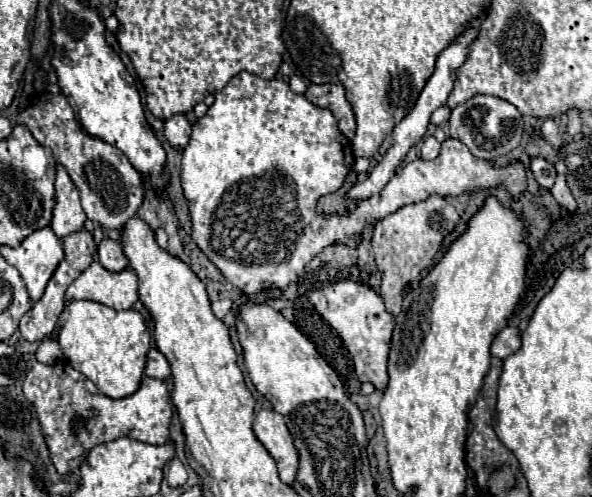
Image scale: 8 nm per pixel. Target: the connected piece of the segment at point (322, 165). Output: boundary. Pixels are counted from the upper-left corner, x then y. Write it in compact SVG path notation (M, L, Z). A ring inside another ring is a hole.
M247 71L235 75L221 91L215 93L215 103L209 107L207 115L197 119L189 145L181 153L181 185L189 205L193 241L227 277L227 281L233 283L233 287L245 295L253 295L273 287L285 289L325 247L337 241L353 245L359 239L361 229L373 219L383 219L397 209L425 201L435 193L441 197L459 197L463 193L493 191L503 187L509 191L511 199L517 201L527 189L527 171L521 161L497 167L487 159L473 157L461 141L447 137L433 161L417 159L413 163L405 163L379 195L357 203L357 209L351 215L319 215L315 211L319 197L333 193L343 185L351 169L351 159L351 141L339 131L329 109L311 105L303 95L293 93L281 79L265 81Z

